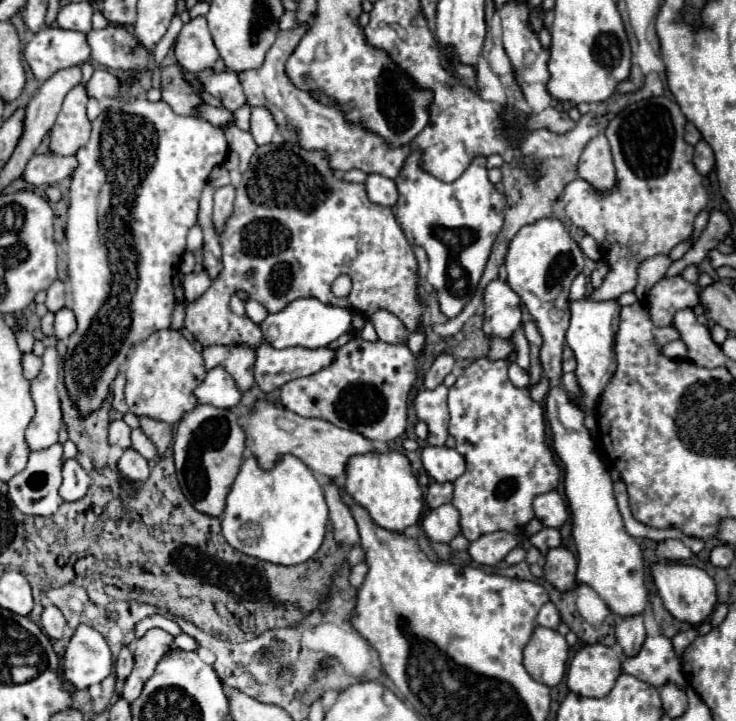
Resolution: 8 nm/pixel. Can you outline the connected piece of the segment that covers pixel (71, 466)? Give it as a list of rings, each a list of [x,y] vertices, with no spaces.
[[[69,459],[63,465],[63,483],[59,487],[59,495],[63,501],[79,501],[87,495],[87,489],[91,485],[89,473],[75,461]]]

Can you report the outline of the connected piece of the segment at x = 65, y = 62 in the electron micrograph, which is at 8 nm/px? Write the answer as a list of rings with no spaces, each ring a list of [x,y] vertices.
[[[43,27],[25,45],[23,57],[39,81],[45,81],[59,69],[81,65],[91,57],[87,33]]]

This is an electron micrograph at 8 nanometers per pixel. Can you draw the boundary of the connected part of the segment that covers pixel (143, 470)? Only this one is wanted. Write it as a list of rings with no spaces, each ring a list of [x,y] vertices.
[[[125,449],[119,459],[119,471],[123,477],[133,481],[145,481],[149,477],[149,463],[135,449]]]

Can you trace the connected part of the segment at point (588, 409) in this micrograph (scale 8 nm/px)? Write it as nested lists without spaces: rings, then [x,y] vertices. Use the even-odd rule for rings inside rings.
[[[581,299],[571,303],[571,325],[567,331],[567,345],[573,349],[577,359],[577,379],[583,391],[583,399],[577,399],[577,403],[585,411],[585,425],[595,435],[597,421],[595,421],[595,407],[599,401],[599,395],[603,393],[605,385],[609,383],[611,375],[615,373],[615,335],[619,329],[619,311],[621,305],[617,299],[611,301],[593,301],[593,299]]]

